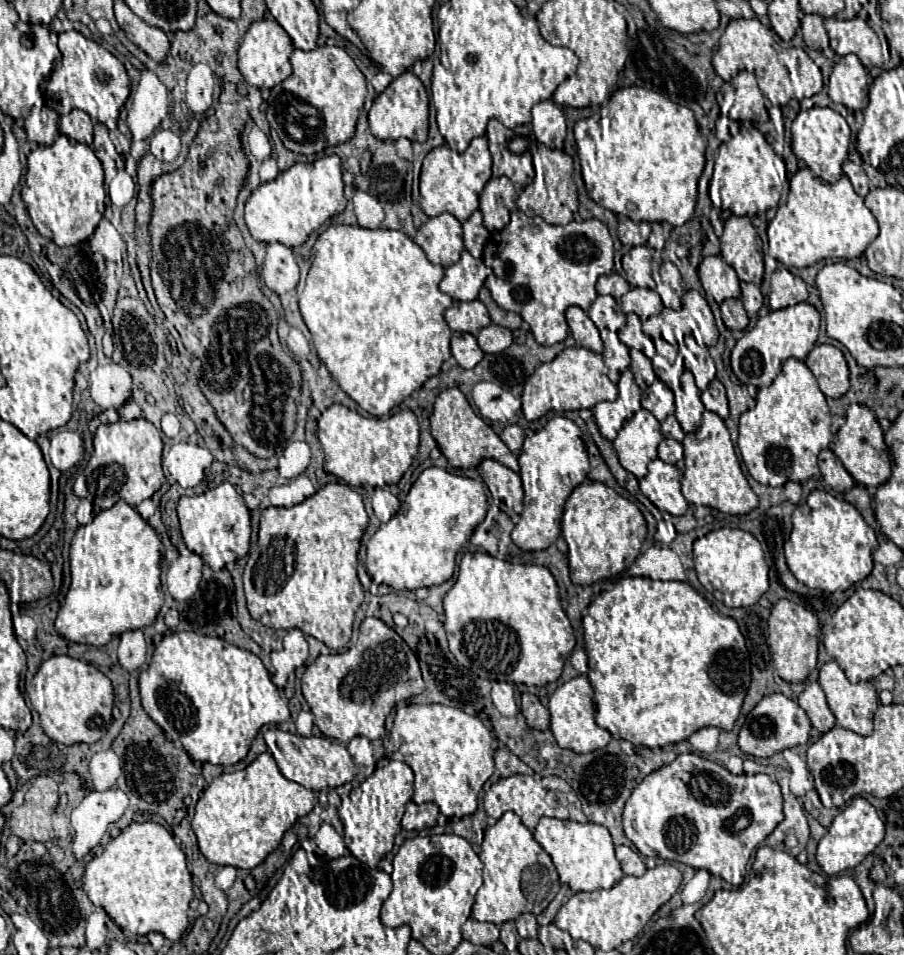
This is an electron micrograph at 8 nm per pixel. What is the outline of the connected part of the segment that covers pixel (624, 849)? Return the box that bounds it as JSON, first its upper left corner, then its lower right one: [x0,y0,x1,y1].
[616,846,646,876]

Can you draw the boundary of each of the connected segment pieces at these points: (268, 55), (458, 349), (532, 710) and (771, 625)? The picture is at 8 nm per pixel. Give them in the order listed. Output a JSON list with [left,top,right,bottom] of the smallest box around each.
[[238,18,294,88],[450,332,484,368],[522,694,550,730],[768,600,820,684]]

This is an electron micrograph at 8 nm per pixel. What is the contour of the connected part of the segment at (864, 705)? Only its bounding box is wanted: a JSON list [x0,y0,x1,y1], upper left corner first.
[818,662,880,736]

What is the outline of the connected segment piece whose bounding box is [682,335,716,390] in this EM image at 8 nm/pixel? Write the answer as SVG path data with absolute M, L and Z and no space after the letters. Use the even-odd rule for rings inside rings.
M687 335L682 354L684 354L685 369L694 374L696 386L700 390L706 390L708 384L716 378L716 366L708 348L700 347L691 335Z

